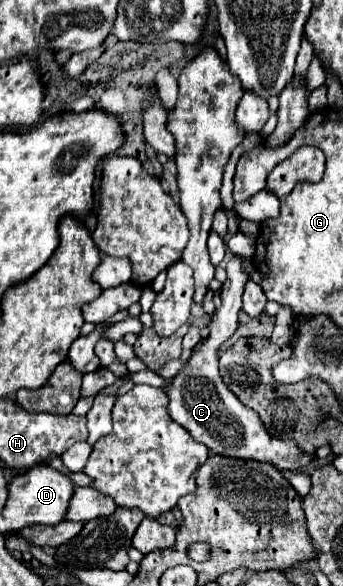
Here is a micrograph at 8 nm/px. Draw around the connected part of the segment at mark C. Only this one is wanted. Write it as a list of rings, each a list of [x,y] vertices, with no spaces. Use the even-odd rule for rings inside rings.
[[[236,257],[226,265],[228,279],[222,285],[222,305],[214,311],[212,321],[208,325],[208,335],[200,341],[200,345],[192,351],[190,359],[182,365],[182,369],[172,377],[170,385],[164,389],[170,403],[168,403],[168,415],[180,423],[192,437],[206,445],[208,451],[224,455],[224,457],[238,457],[238,459],[254,459],[254,461],[266,461],[278,469],[294,471],[298,467],[304,467],[312,461],[310,455],[304,455],[294,441],[280,441],[266,433],[260,417],[244,407],[238,397],[224,385],[220,373],[218,373],[218,351],[224,345],[226,339],[230,339],[238,327],[238,313],[242,309],[242,293],[244,285],[248,281],[248,275],[244,271],[244,263],[250,263],[242,257]]]

